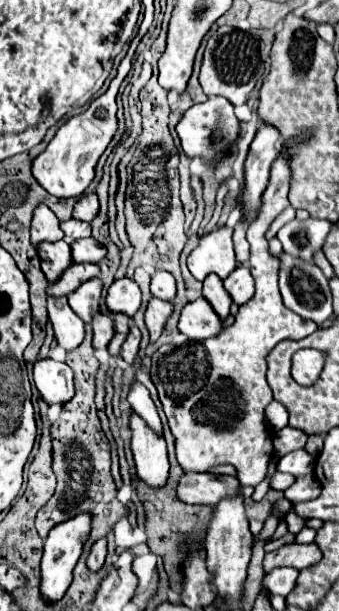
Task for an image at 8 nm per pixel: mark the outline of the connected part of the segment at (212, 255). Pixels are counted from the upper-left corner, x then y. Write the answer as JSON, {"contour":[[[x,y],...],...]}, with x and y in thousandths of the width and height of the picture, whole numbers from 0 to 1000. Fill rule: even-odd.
{"contour":[[[678,372],[631,375],[602,385],[584,404],[555,417],[555,440],[584,460],[602,460],[614,447],[637,447],[667,457],[678,444],[702,434],[684,385],[690,375]]]}

